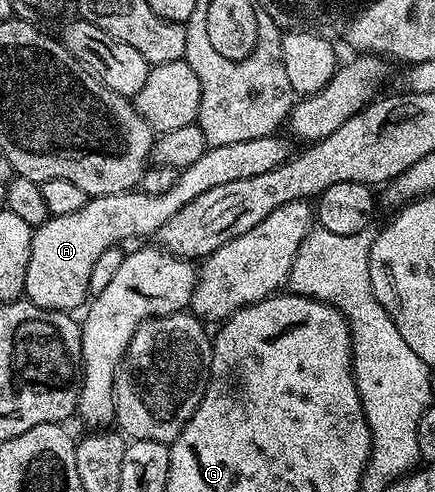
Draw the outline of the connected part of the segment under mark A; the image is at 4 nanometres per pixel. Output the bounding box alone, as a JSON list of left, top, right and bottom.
[24,137,291,312]

